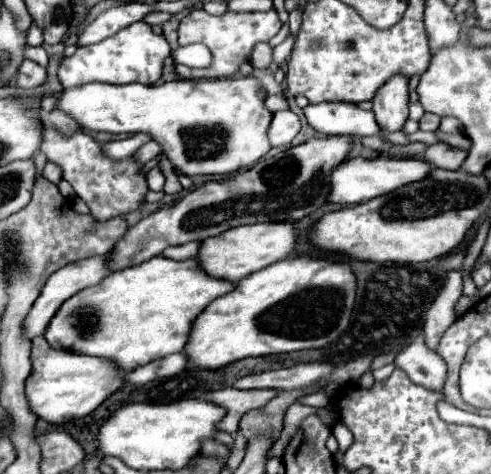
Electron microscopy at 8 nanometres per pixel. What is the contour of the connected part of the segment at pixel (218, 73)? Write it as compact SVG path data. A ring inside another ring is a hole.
M196 8L192 10L178 28L178 42L180 44L194 44L200 42L210 48L212 52L212 64L208 68L190 68L190 66L176 66L176 72L184 80L200 80L200 78L232 78L238 74L238 66L242 62L250 62L252 48L256 42L268 42L276 32L280 30L282 22L272 8L272 12L226 12L222 16L210 16L208 12Z

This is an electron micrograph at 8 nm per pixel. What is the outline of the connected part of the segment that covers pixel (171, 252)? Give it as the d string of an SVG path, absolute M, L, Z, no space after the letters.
M186 242L186 244L182 244L182 246L170 246L170 248L166 248L164 256L176 258L176 260L186 260L186 258L198 254L200 244L202 244L202 242Z

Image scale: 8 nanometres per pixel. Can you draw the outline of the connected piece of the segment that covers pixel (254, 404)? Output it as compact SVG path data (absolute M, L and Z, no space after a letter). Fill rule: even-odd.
M222 388L216 392L208 392L204 400L210 400L214 404L222 404L228 414L220 424L220 430L224 432L236 432L240 418L256 408L266 406L272 398L278 396L280 390L236 390L236 388Z

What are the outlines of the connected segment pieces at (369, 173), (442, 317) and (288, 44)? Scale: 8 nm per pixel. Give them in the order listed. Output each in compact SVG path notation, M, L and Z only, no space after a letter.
M380 156L380 158L348 158L342 164L338 164L330 174L330 192L326 202L336 204L362 204L366 200L372 200L376 196L382 196L386 192L392 192L394 188L400 188L402 184L410 184L412 180L422 180L430 172L428 164L416 158L392 158L392 156Z
M454 271L447 274L446 284L442 286L442 292L438 292L434 304L424 316L423 331L424 344L436 352L442 334L450 328L450 324L456 320L454 306L462 296L461 272Z
M290 34L282 44L278 44L278 46L274 48L274 62L276 62L276 64L282 64L282 62L290 56L292 46L294 46L294 36Z

